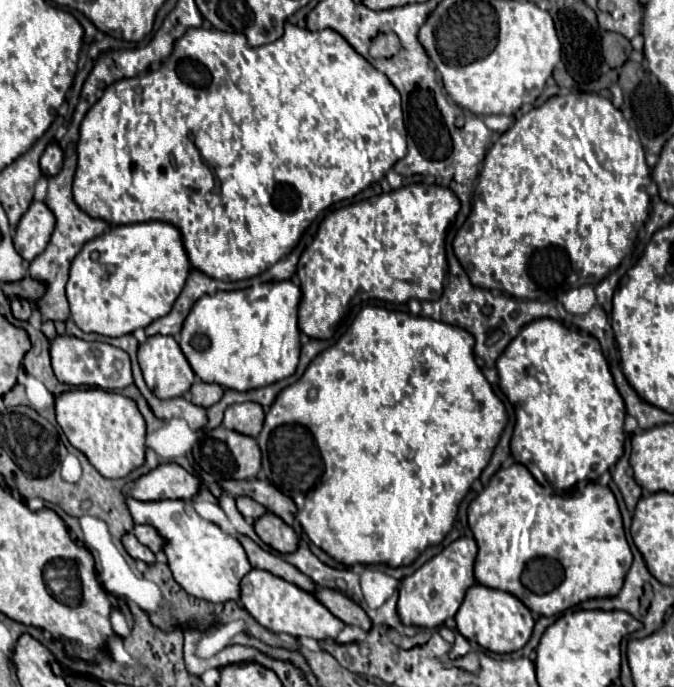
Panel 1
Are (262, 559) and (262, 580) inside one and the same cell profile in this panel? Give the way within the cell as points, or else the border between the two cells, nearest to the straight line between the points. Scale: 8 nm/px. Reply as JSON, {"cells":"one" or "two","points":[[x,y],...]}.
{"cells":"two","points":[[252,568],[264,569],[290,583]]}

